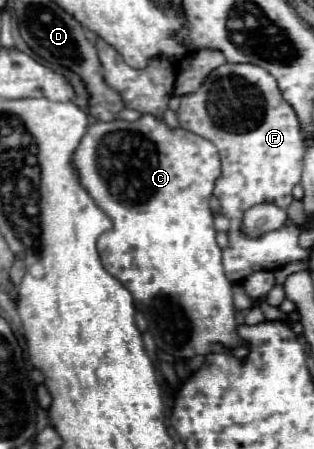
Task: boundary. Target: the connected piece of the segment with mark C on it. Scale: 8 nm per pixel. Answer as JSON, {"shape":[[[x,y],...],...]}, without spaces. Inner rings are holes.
{"shape":[[[143,114],[135,122],[113,120],[91,124],[75,150],[75,170],[79,170],[83,188],[113,222],[113,228],[97,240],[103,268],[131,290],[135,308],[147,318],[155,344],[177,358],[233,352],[235,358],[245,360],[249,346],[237,334],[233,284],[223,272],[221,248],[215,242],[213,214],[209,208],[215,180],[221,174],[217,148],[189,130],[171,130],[165,122]]]}

